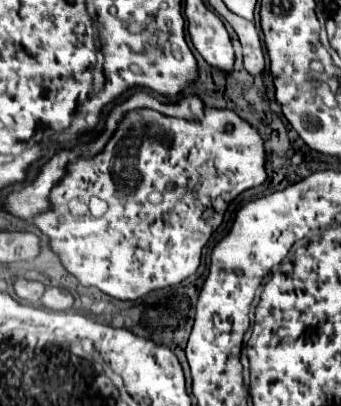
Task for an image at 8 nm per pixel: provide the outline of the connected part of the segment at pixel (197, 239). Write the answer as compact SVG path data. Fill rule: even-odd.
M205 107L203 117L197 121L185 121L179 117L167 117L161 115L153 109L133 109L127 111L121 125L115 129L113 137L107 141L107 145L103 147L101 153L97 153L97 157L79 157L77 161L71 161L67 165L67 175L53 185L51 195L49 195L49 209L41 215L33 217L33 225L49 239L49 247L51 251L59 257L61 265L65 267L67 273L71 273L83 287L95 287L101 293L117 299L117 301L137 301L141 297L145 297L147 293L155 291L155 289L165 289L165 287L175 287L181 281L185 281L189 275L193 275L197 271L201 263L202 249L205 243L209 241L211 233L221 225L223 215L229 207L229 203L243 193L245 189L257 187L261 183L267 181L267 171L265 171L265 163L267 163L267 153L263 147L263 137L259 135L259 131L255 127L251 127L245 119L241 119L235 111L231 109L217 109L217 107ZM159 191L163 195L161 203L151 203L147 199L149 193Z

